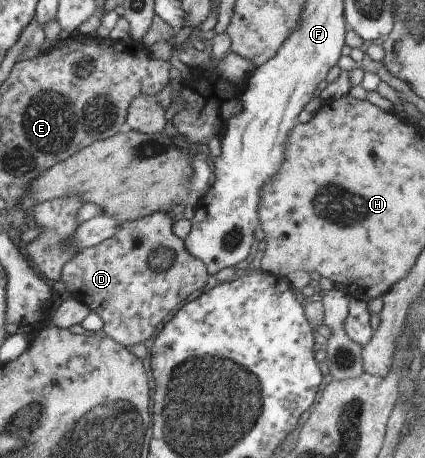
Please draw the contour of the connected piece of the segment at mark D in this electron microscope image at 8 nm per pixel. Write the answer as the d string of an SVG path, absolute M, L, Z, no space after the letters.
M158 211L127 220L118 225L112 237L81 250L62 265L60 283L76 301L100 317L102 332L124 347L152 337L206 283L204 263L186 253L183 240L172 233L170 216Z

